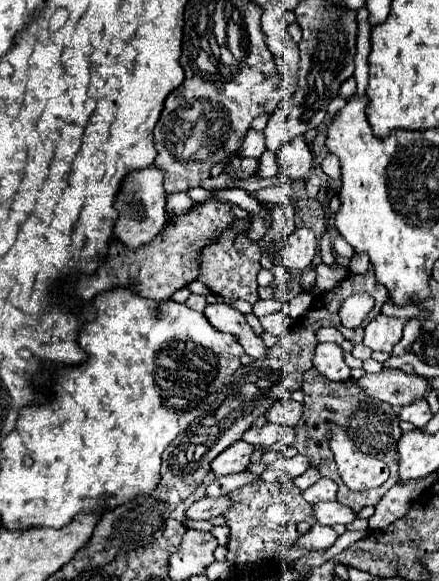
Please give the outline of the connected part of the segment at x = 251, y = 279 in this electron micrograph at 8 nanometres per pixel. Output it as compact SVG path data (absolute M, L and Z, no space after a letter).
M235 219L227 229L221 231L219 239L211 239L209 245L203 247L199 253L199 277L197 281L205 283L207 289L227 301L249 301L255 303L259 301L257 295L257 273L261 269L261 247L257 241L249 239L249 219Z

